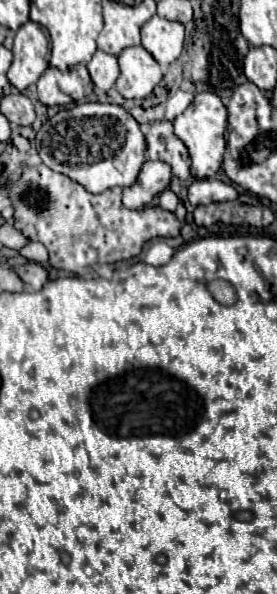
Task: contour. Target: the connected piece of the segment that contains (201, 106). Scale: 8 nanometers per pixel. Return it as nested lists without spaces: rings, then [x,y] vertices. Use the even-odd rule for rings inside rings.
[[[198,92],[192,104],[174,120],[174,134],[186,144],[192,158],[192,176],[210,178],[222,166],[222,154],[226,150],[226,108],[214,92]]]

